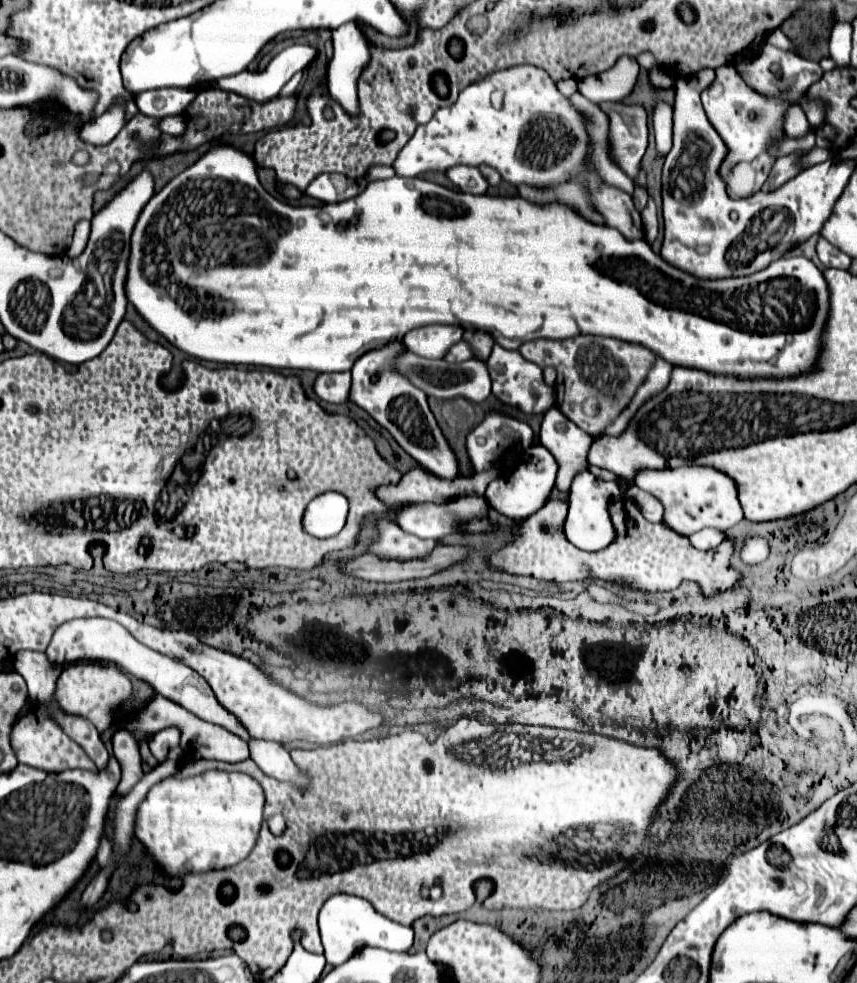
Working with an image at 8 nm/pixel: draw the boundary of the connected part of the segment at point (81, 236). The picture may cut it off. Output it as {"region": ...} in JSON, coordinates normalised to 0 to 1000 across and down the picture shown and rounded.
{"region":[[[95,224],[90,230],[88,230],[88,238],[85,238],[85,248],[81,250],[78,258],[81,260],[92,260],[99,250],[102,250],[102,244],[104,244],[104,226],[102,224]]]}

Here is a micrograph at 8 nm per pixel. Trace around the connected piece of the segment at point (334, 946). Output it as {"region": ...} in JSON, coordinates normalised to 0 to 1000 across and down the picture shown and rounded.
{"region":[[[391,909],[386,911],[375,928],[372,928],[372,946],[375,946],[375,958],[379,964],[379,975],[386,983],[396,983],[403,977],[412,973],[412,968],[426,964],[426,962],[438,962],[442,964],[442,956],[438,956],[438,946],[440,946],[440,934],[442,928],[428,918],[417,911],[407,909]]]}

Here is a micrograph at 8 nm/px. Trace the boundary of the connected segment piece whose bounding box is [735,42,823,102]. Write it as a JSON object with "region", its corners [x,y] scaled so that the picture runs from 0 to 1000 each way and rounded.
{"region":[[[897,43],[890,47],[888,55],[881,61],[865,63],[858,69],[876,90],[883,90],[883,94],[895,96],[895,98],[909,98],[909,100],[916,100],[916,102],[923,102],[923,104],[932,102],[935,96],[942,94],[942,90],[960,77],[960,71],[953,63],[935,59],[925,53],[909,51],[907,47],[902,47]]]}

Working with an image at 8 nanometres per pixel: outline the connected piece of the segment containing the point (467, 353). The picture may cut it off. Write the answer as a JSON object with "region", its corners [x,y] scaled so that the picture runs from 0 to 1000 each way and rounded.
{"region":[[[538,346],[533,348],[522,360],[519,360],[519,366],[522,368],[536,368],[536,366],[547,366],[552,360],[550,360],[550,354]]]}

